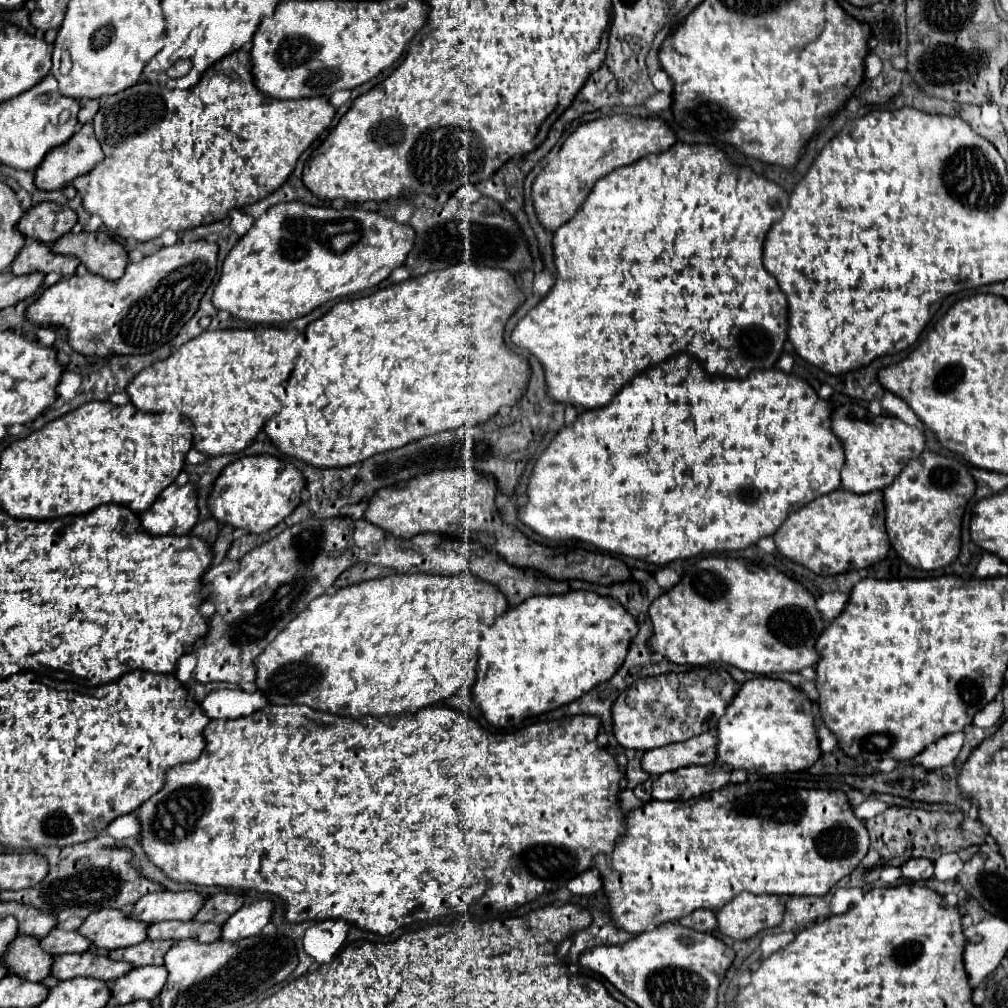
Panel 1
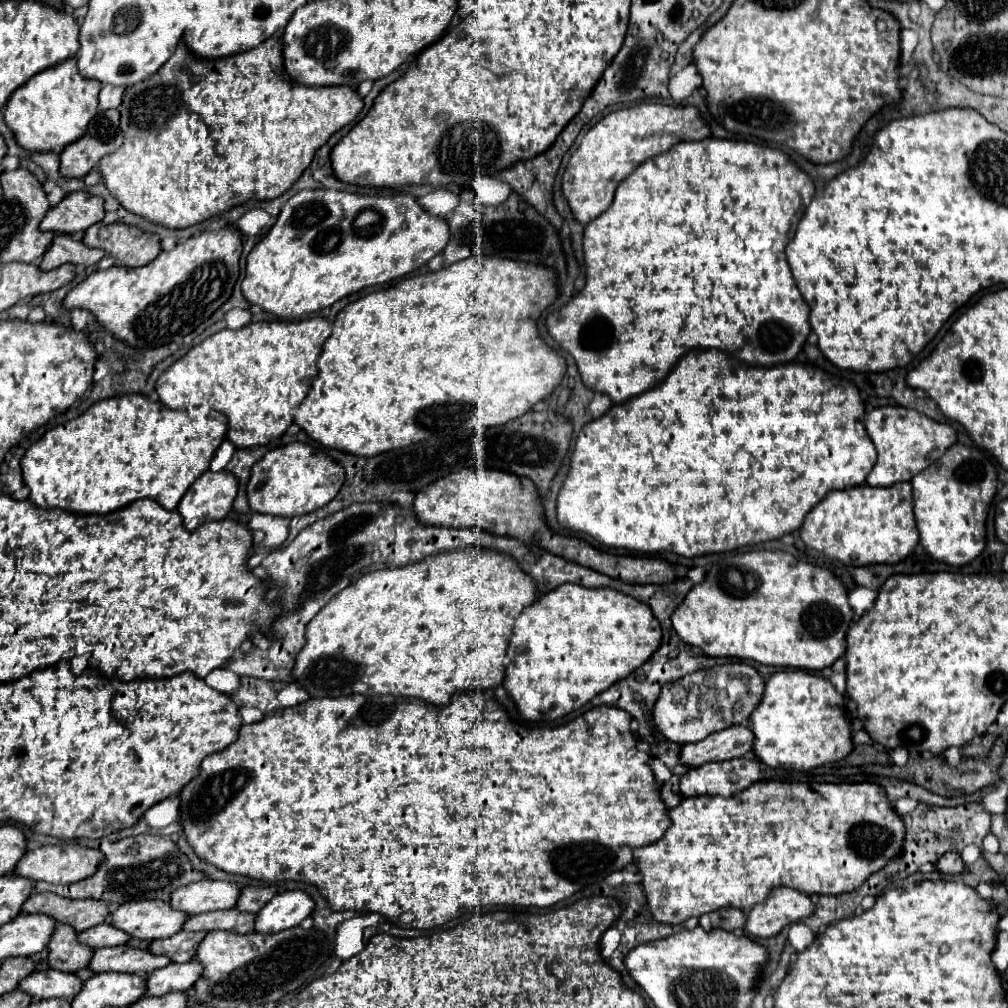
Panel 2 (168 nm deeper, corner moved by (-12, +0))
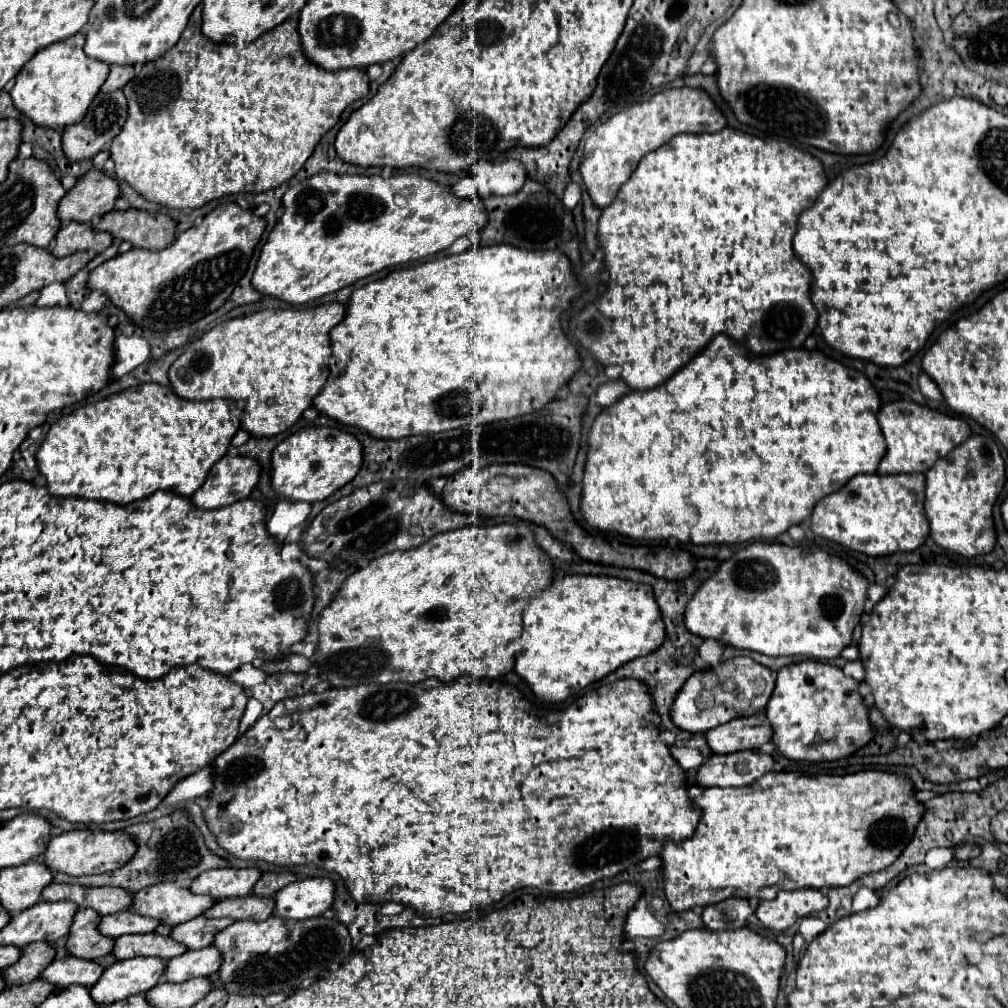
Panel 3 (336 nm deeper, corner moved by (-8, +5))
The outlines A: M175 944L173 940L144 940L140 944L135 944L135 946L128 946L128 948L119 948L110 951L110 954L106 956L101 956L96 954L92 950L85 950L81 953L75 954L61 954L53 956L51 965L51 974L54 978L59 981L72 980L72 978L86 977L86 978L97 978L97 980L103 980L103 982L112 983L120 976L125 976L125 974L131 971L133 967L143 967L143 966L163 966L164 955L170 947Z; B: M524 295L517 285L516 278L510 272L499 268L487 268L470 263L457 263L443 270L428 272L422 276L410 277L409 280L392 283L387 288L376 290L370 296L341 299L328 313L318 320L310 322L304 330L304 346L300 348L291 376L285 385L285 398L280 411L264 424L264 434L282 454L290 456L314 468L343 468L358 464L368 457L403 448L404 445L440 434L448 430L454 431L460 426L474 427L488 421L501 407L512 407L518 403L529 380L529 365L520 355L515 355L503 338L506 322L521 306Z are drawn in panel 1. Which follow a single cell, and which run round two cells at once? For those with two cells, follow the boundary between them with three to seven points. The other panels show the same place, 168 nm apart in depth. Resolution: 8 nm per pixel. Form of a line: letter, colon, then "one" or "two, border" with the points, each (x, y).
A: two, border (107, 957), (125, 961), (132, 967)
B: one

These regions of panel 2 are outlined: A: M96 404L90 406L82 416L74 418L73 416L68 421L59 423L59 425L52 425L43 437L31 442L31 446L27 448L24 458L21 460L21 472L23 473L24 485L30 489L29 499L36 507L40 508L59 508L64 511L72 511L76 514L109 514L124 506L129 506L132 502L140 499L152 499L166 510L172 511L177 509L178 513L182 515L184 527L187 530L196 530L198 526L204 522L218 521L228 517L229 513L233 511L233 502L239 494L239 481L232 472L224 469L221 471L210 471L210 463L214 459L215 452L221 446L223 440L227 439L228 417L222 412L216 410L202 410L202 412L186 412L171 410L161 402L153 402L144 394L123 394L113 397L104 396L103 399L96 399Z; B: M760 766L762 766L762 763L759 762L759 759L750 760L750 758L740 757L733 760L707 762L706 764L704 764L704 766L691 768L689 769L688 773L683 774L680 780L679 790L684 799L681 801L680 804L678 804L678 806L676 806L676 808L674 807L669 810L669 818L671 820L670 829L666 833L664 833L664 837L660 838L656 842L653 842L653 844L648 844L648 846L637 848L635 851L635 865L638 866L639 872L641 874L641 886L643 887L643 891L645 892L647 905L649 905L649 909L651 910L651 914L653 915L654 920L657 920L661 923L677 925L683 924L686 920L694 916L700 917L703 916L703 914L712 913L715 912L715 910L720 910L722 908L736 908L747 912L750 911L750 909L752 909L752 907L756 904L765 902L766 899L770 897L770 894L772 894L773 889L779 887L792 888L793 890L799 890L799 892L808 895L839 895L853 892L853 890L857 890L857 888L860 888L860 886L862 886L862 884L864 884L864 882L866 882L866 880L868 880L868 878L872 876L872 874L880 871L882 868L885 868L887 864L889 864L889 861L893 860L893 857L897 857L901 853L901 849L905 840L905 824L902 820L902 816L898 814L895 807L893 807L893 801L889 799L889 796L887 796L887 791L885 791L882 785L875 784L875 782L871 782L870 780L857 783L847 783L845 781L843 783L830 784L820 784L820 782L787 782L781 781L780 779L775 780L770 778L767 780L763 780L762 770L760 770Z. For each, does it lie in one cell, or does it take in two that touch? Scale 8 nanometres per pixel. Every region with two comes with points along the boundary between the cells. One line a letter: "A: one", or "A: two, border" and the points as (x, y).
A: two, border (208, 470), (204, 471), (187, 488), (179, 500), (177, 508)
B: two, border (762, 780), (759, 779), (731, 795), (701, 794), (684, 797)

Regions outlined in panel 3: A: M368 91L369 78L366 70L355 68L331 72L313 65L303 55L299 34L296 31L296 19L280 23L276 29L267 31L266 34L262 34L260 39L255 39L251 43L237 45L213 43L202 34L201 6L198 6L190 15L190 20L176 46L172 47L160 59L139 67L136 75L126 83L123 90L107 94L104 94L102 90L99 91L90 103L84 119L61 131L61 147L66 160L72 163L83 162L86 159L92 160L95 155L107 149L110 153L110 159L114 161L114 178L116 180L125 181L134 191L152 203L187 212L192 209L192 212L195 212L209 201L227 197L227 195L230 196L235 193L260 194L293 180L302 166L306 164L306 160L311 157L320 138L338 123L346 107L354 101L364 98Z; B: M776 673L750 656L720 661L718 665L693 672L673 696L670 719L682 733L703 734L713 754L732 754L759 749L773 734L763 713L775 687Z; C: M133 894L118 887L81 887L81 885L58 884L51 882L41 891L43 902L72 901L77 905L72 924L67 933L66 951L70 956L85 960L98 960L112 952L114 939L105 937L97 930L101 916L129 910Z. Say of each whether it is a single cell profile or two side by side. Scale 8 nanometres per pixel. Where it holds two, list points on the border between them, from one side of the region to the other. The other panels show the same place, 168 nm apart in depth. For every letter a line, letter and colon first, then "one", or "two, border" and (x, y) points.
A: two, border (123, 90), (126, 100), (126, 118), (119, 132), (106, 148)
B: two, border (762, 712), (760, 711), (748, 716), (737, 716), (717, 724), (703, 734)
C: two, border (77, 910), (88, 907), (101, 915)

